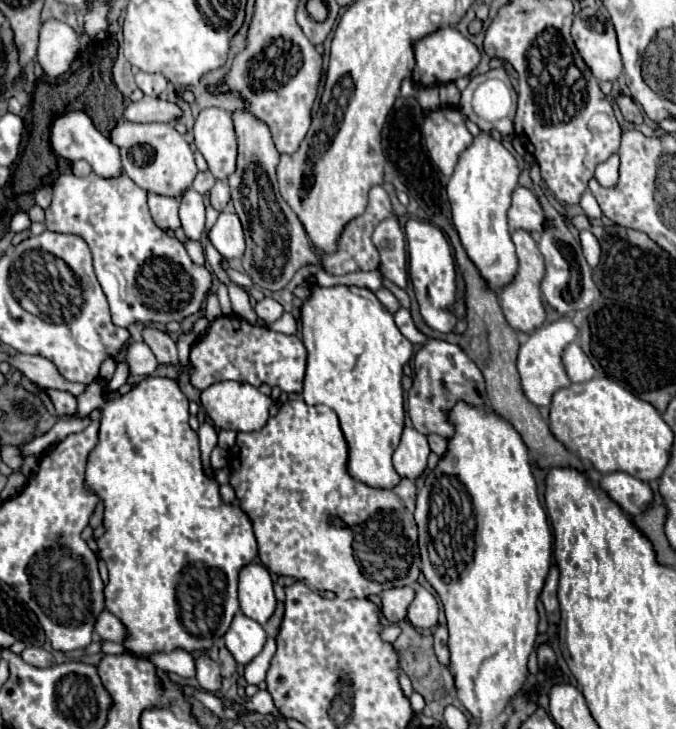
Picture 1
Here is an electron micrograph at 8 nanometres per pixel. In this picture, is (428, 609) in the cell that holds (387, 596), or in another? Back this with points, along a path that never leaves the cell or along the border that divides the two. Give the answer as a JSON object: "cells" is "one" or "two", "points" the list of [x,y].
{"cells":"two","points":[[405,620],[407,615],[407,608],[409,607],[409,604],[411,604],[413,598],[415,597],[415,587]]}

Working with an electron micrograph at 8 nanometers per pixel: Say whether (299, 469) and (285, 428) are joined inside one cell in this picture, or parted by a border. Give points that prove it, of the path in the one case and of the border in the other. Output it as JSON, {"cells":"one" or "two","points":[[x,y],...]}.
{"cells":"one","points":[[304,466],[296,452]]}

